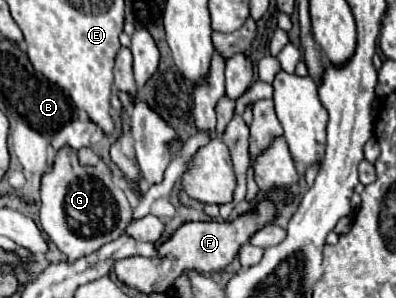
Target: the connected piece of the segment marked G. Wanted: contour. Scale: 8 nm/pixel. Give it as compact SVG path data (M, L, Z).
M58 149L52 169L42 175L40 185L40 223L44 233L58 249L76 261L78 257L98 251L102 245L118 239L132 219L132 207L120 187L114 185L106 167L84 167L74 149Z

